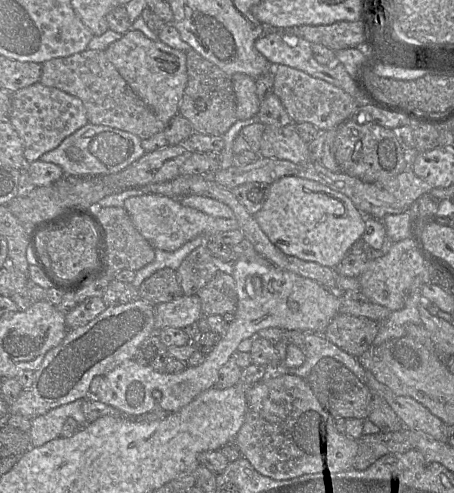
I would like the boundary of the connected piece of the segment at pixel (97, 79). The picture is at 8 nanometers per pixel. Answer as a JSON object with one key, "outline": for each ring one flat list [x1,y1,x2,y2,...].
{"outline":[[86,49,68,57,55,58,42,64,40,83,79,98,88,122,120,129,147,139,163,131,165,124,133,92,128,83,106,57,105,51]]}

